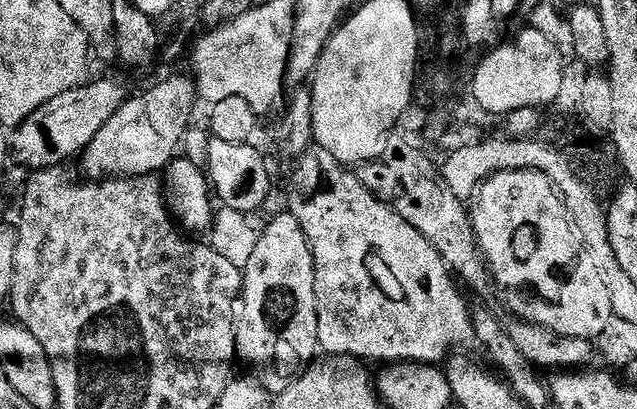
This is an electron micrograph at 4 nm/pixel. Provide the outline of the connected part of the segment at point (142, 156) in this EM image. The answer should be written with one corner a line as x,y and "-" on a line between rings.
174,75
155,85
143,95
127,98
116,112
92,137
80,156
82,171
87,180
105,181
119,177
154,175
165,169
183,146
186,132
191,130
190,114
196,104
196,88
193,78

